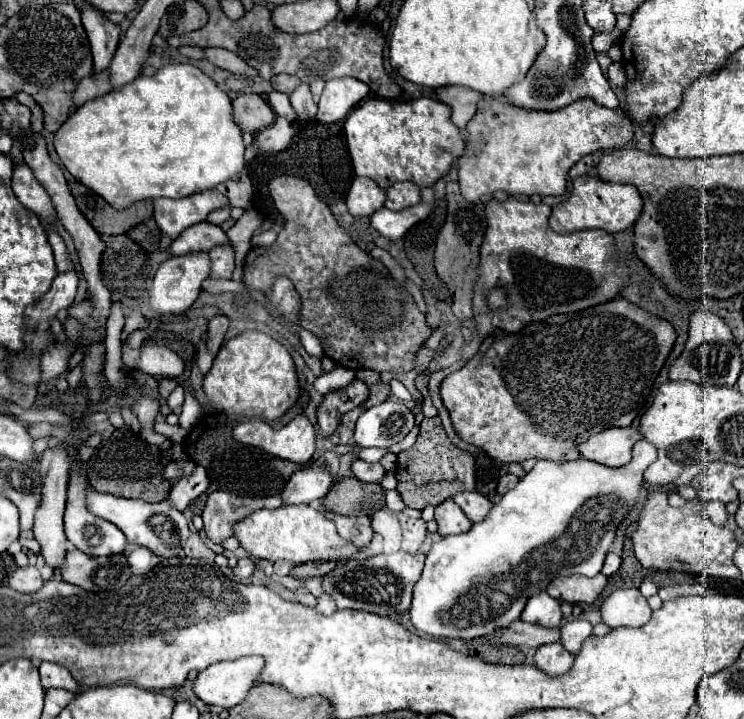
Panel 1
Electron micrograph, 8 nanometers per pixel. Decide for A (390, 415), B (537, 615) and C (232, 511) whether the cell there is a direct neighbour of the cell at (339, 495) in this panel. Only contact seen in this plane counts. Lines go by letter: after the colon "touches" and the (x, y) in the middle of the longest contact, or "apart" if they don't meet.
A: apart
B: apart
C: apart

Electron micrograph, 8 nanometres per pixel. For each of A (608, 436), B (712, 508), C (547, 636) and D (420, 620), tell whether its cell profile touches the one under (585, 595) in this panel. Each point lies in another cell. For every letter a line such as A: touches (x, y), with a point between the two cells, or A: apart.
A: apart
B: apart
C: apart
D: touches (571, 575)

